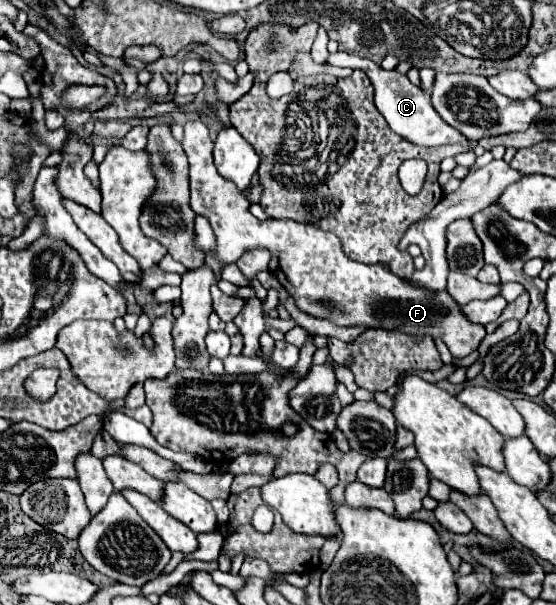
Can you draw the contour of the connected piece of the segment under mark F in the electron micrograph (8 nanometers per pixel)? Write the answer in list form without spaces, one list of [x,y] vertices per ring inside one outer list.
[[[193,120],[185,122],[183,130],[181,146],[189,158],[191,208],[195,214],[205,216],[215,232],[217,252],[207,254],[207,266],[213,270],[217,280],[221,280],[221,270],[227,264],[237,262],[237,258],[247,250],[267,248],[271,252],[269,270],[295,298],[297,308],[315,318],[327,318],[341,326],[367,324],[373,328],[401,330],[413,336],[429,334],[433,338],[443,338],[455,358],[465,358],[479,348],[485,338],[485,328],[471,324],[447,292],[433,294],[431,290],[417,288],[403,278],[397,278],[383,264],[367,266],[347,258],[341,248],[341,240],[333,232],[293,220],[259,222],[249,212],[249,202],[239,188],[217,172],[213,164],[213,142],[207,126]]]

